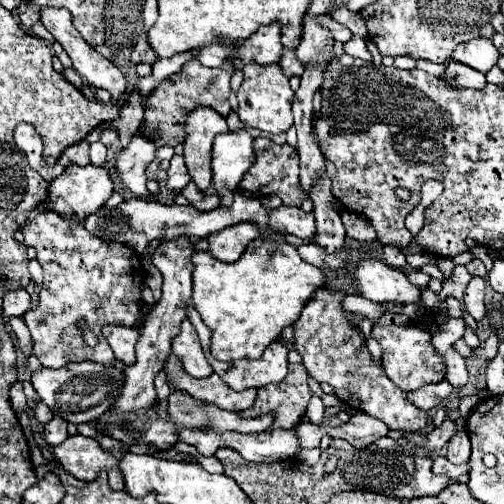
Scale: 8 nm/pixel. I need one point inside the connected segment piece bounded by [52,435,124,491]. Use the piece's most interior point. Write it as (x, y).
(81, 456)

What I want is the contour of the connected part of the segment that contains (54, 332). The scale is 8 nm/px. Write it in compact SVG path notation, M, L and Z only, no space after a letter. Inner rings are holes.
M38 209L22 227L24 243L38 249L36 259L44 269L44 285L38 293L38 307L22 315L30 337L32 353L44 367L60 369L70 361L96 361L114 365L114 353L102 337L104 325L134 327L140 317L140 291L144 269L134 251L116 241L104 241L86 231L84 223L74 217L62 217L56 211ZM80 323L86 323L98 337L96 347L88 347Z

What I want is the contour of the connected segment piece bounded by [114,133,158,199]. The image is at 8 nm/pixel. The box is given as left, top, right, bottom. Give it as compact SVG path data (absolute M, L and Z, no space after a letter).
M136 133L130 141L130 145L126 149L122 149L116 155L116 163L114 169L118 173L118 179L130 189L134 191L138 197L144 199L152 199L154 195L148 191L146 187L146 175L144 169L152 163L152 159L156 157L156 141Z

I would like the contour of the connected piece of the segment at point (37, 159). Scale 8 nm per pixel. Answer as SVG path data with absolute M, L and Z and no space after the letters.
M20 123L16 129L14 129L14 141L16 145L26 153L28 157L28 163L34 171L38 171L48 183L54 181L60 173L64 173L64 167L62 165L48 165L42 151L44 151L44 141L38 133L38 129L30 123Z

